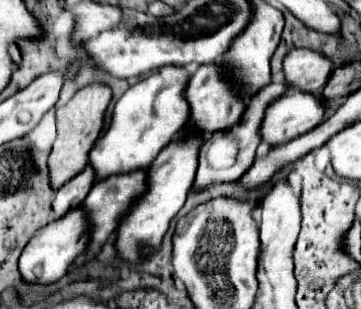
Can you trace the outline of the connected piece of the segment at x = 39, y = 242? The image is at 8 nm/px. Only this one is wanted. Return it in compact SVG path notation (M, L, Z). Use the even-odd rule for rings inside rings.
M82 208L70 210L64 218L44 226L42 232L26 244L18 262L22 280L26 284L42 284L42 286L58 282L66 274L68 264L84 254L86 244L88 244L88 222L86 222L84 210Z

